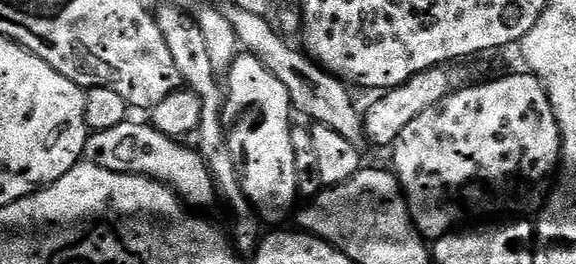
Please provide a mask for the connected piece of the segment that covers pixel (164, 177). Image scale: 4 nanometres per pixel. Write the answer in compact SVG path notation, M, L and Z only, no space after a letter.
M127 120L116 124L116 128L93 131L86 140L85 161L108 172L141 174L144 178L154 178L170 187L187 207L195 211L208 209L214 201L217 203L220 195L214 177L197 149L185 141L164 136L164 132L142 122Z

